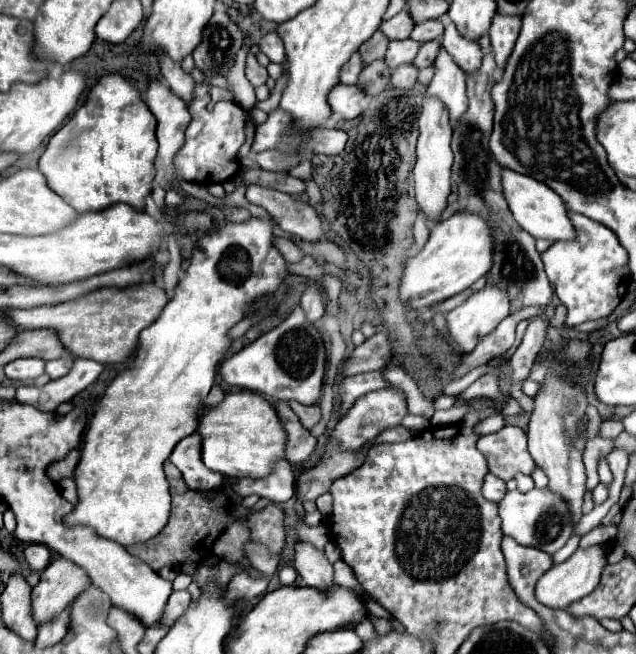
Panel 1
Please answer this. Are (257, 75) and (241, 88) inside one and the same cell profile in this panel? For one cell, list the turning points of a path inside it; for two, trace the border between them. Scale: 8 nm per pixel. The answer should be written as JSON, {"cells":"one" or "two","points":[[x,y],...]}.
{"cells":"two","points":[[248,51],[245,72],[248,81],[250,81],[250,83],[255,88]]}

